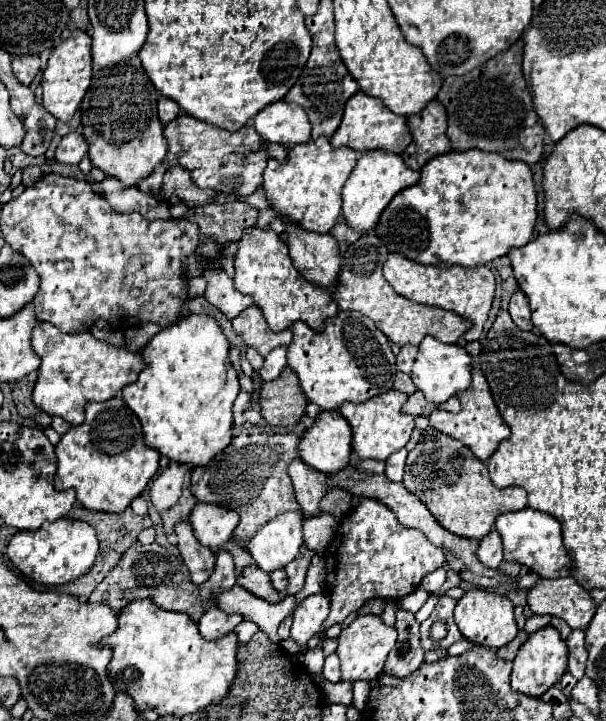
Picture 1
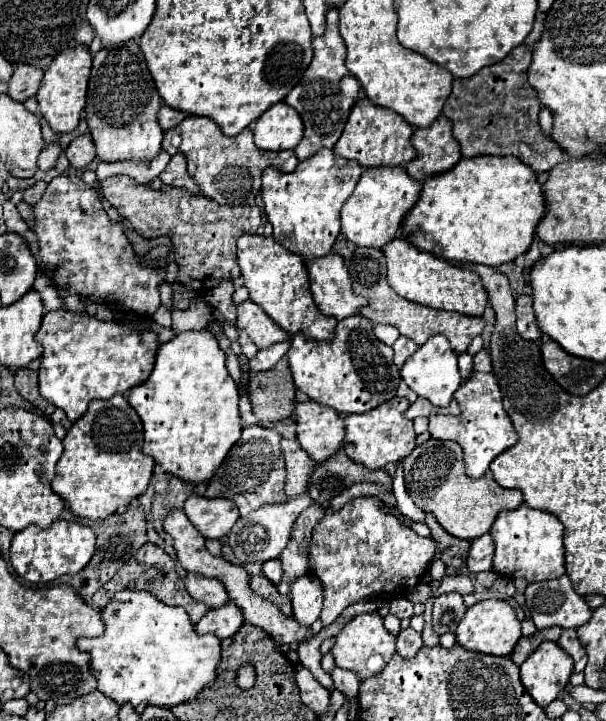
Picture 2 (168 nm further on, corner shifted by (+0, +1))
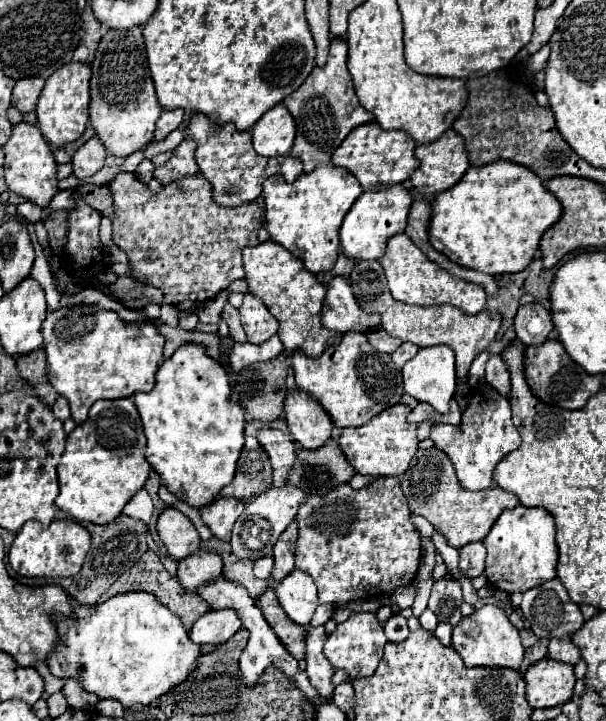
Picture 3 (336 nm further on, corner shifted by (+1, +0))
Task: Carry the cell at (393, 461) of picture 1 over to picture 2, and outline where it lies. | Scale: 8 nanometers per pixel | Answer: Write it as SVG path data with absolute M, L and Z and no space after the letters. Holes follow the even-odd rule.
M399 462L399 468L397 468L397 474L393 478L393 492L395 492L395 498L397 498L397 506L399 506L399 512L405 514L407 518L411 518L413 522L421 522L425 524L427 516L415 506L413 500L409 500L409 494L403 486L403 476L401 476L401 462Z

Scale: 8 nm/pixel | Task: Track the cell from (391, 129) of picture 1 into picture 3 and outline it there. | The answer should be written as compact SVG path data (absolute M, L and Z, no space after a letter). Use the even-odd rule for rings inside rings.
M376 121L358 125L348 133L348 137L342 141L342 145L334 151L332 163L338 167L348 169L364 189L372 189L378 185L394 185L406 181L414 169L418 167L418 161L414 157L416 141L402 129L386 131Z

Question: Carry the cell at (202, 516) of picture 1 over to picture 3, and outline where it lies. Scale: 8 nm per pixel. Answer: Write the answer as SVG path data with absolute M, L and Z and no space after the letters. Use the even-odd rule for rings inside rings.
M220 497L220 499L212 501L210 505L204 505L198 509L202 521L210 527L212 535L218 539L224 539L224 541L230 539L232 525L240 517L242 511L244 511L242 501L236 501L232 497Z

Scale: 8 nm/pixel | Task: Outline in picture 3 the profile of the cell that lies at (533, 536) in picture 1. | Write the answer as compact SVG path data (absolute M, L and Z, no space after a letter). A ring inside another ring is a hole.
M524 507L504 509L490 533L484 537L486 545L486 577L488 581L506 591L528 591L536 585L542 585L556 577L558 565L558 545L556 545L556 525L554 517L542 507Z

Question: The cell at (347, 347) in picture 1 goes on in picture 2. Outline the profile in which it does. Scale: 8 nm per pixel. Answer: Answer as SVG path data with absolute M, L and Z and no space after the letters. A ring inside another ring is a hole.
M359 314L341 320L335 328L335 338L329 342L311 342L311 340L305 340L305 336L301 332L295 334L291 340L291 348L287 352L287 358L289 358L295 386L301 392L305 392L311 400L331 406L337 414L343 414L343 416L365 414L365 412L377 408L379 404L395 398L395 392L397 392L399 380L401 380L399 368L393 362L393 348L379 342L373 336L373 324Z

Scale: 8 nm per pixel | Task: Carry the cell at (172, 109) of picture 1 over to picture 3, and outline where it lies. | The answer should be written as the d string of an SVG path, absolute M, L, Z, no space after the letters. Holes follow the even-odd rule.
M174 109L174 111L162 111L158 123L156 123L156 133L154 133L154 141L164 139L170 131L178 129L184 121L184 109Z

